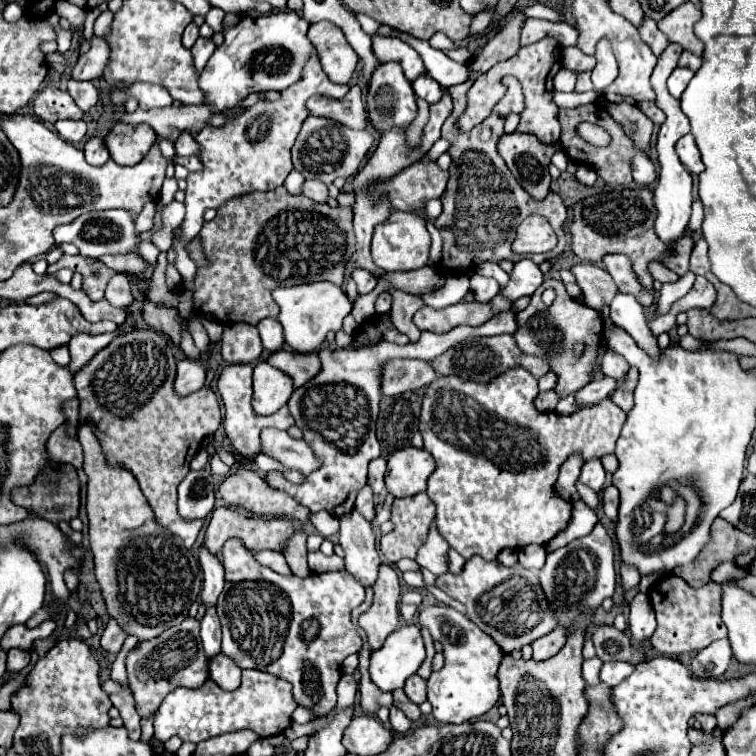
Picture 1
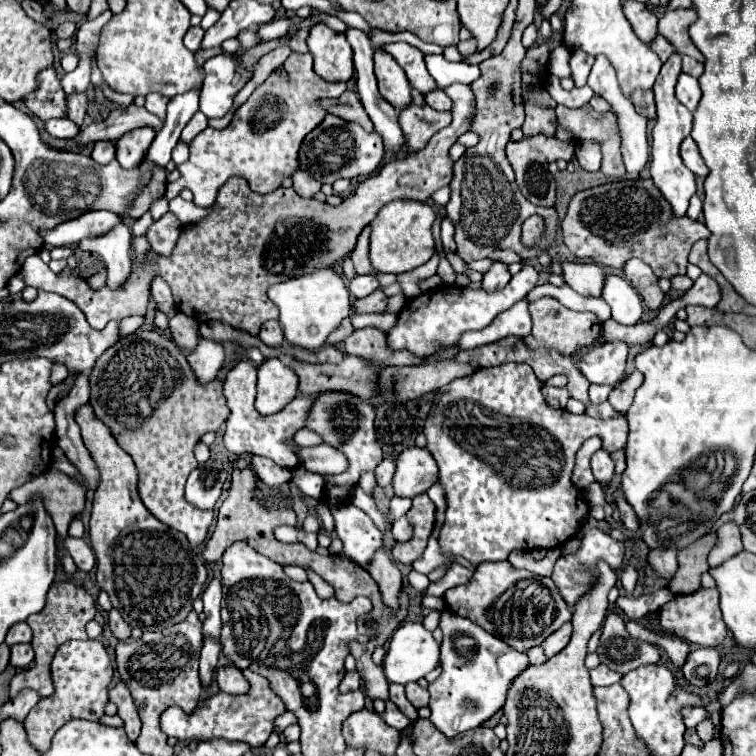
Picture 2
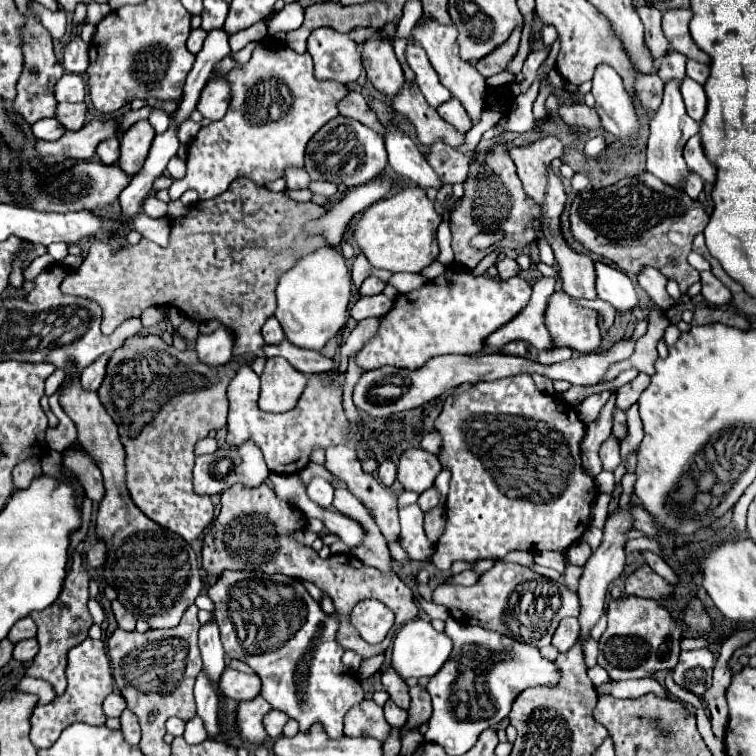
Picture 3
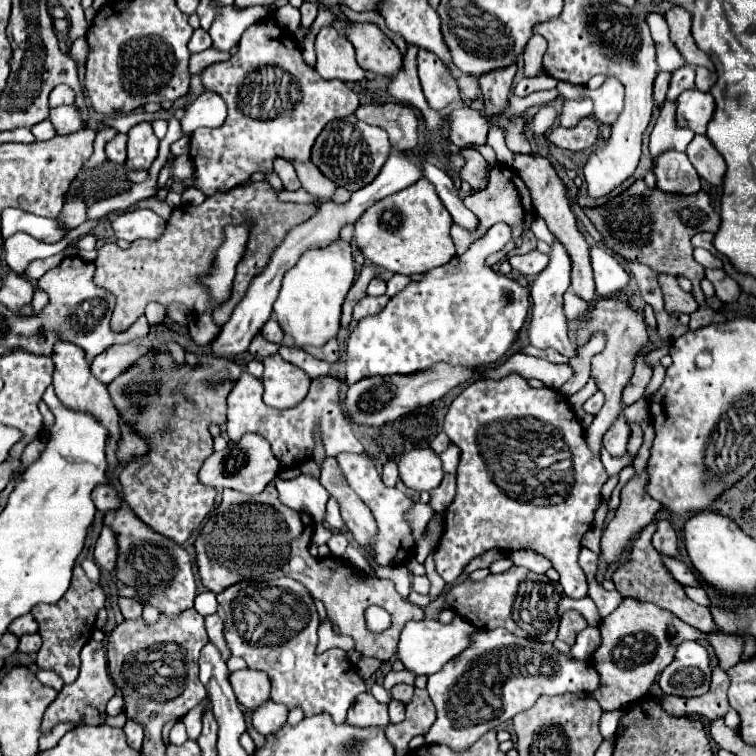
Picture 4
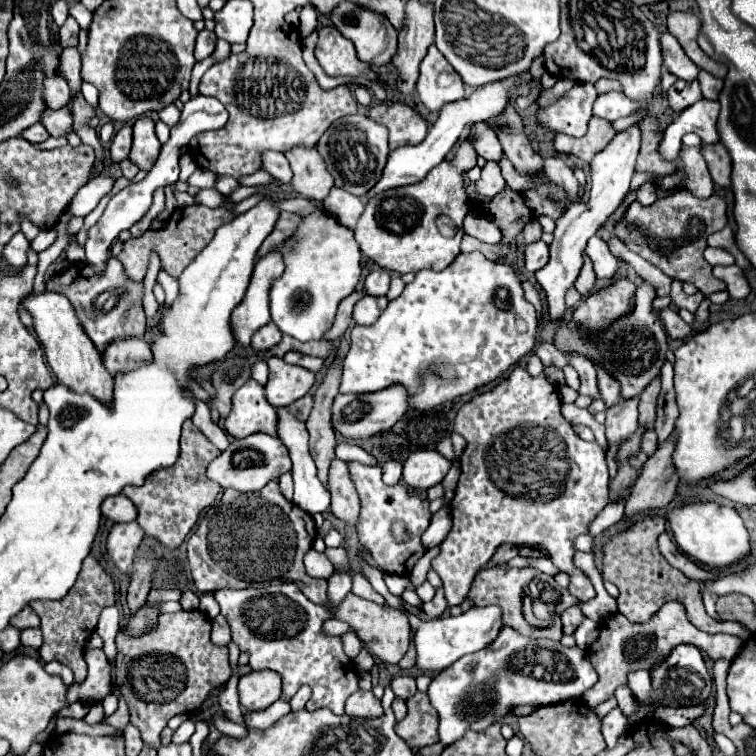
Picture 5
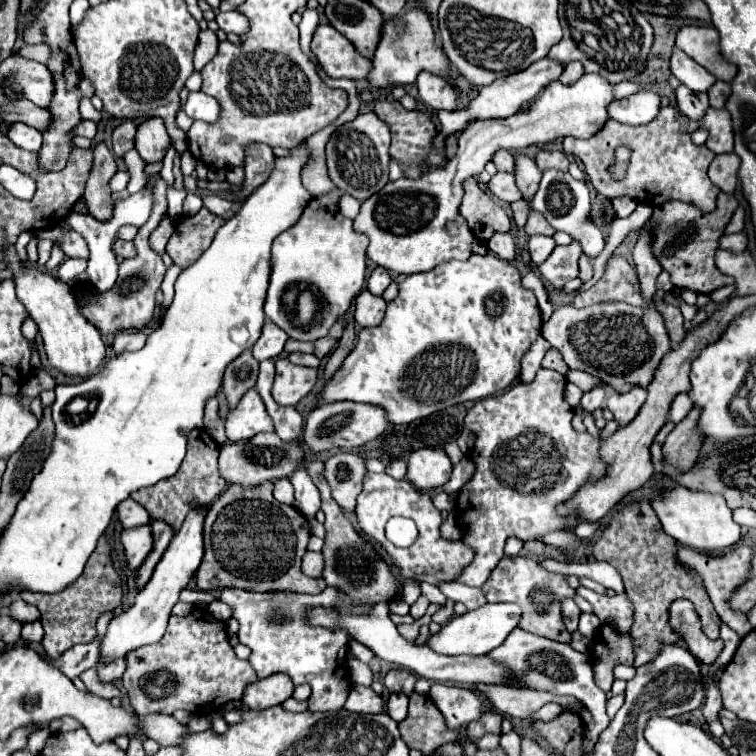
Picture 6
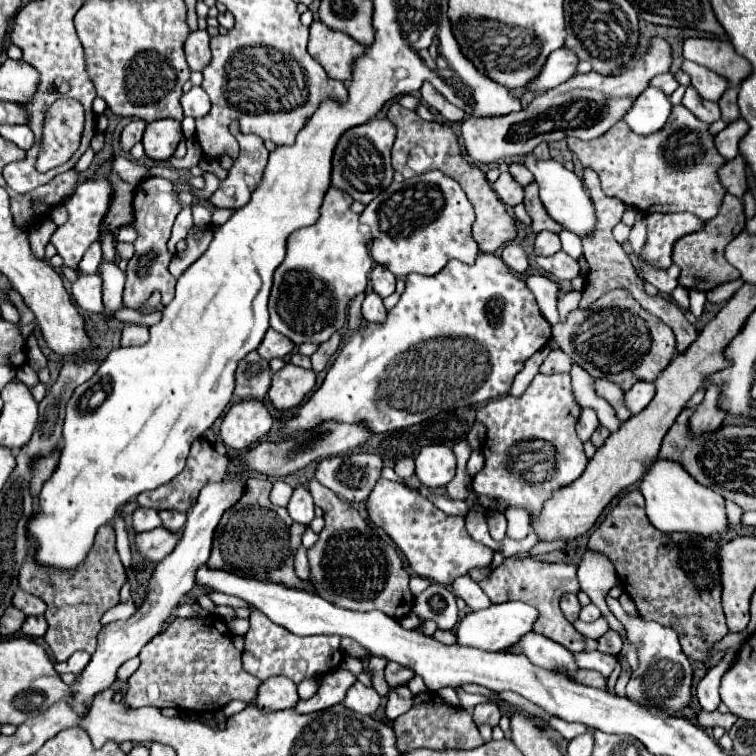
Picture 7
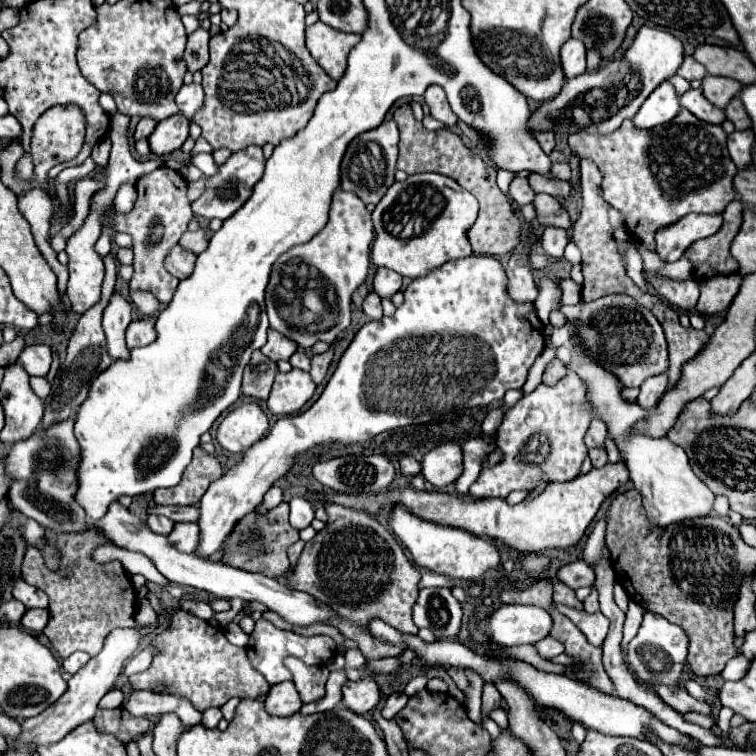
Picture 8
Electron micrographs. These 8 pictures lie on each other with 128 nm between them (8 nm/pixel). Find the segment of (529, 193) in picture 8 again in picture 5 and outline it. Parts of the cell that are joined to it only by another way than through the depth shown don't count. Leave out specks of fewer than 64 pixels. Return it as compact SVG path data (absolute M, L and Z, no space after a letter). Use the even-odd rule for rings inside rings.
M486 162L482 168L482 176L476 182L476 192L484 198L492 198L494 194L498 194L500 190L504 190L506 180L500 174L500 168L496 162Z

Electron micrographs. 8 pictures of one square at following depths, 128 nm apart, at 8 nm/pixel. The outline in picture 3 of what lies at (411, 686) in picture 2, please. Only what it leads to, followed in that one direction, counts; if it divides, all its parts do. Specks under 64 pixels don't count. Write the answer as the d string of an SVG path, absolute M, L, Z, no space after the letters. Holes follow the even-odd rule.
M420 686L409 688L410 710L408 710L408 724L410 726L420 726L422 722L428 722L432 714L432 704L430 704L430 694Z

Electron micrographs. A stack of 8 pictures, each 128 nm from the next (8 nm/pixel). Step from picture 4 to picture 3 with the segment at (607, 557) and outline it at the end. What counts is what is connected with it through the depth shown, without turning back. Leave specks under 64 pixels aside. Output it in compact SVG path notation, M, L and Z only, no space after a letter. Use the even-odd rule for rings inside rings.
M618 510L614 512L608 520L606 520L606 526L604 526L604 538L602 538L602 544L600 548L588 558L588 562L584 564L582 568L582 578L580 578L580 586L578 586L578 598L580 598L580 616L578 616L578 622L580 622L580 636L588 636L592 626L598 622L598 618L604 614L606 610L606 590L608 586L622 574L624 570L624 532L632 528L632 520L630 520L630 514L624 512L624 510Z

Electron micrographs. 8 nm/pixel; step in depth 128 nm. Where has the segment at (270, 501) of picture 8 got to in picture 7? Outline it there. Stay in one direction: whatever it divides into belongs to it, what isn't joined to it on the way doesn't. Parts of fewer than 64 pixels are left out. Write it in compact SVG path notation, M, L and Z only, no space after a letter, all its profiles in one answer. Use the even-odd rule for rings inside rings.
M276 480L274 482L274 488L270 492L270 500L274 500L276 506L286 506L288 500L292 496L292 486L286 484L284 480Z

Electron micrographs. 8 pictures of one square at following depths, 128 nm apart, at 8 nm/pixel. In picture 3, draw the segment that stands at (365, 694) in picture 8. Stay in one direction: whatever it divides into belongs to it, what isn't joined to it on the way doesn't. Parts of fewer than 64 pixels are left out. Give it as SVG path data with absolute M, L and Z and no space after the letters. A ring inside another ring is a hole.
M364 700L344 716L346 736L372 736L380 742L386 742L390 732L392 726L384 720L382 706L378 706L374 700Z

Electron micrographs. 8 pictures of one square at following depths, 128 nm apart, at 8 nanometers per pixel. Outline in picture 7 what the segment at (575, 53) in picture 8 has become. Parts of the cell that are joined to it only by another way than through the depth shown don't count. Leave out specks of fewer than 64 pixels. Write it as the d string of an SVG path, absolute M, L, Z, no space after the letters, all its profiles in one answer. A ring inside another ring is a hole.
M558 48L554 50L546 64L542 66L540 74L536 78L532 78L526 86L522 88L512 88L510 94L516 98L516 100L522 100L526 94L542 94L550 88L556 88L558 84L566 82L568 78L574 76L574 70L576 70L576 64L578 64L578 58L574 52L570 50L564 50L564 48Z

